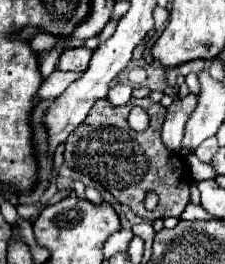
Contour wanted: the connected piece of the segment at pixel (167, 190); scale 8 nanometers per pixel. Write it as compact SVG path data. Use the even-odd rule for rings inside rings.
M130 98L130 102L124 106L114 106L108 100L98 100L88 112L86 120L68 136L64 160L70 168L80 170L102 184L116 200L120 200L120 204L130 206L132 212L140 218L180 218L186 204L190 202L190 184L184 182L188 168L184 158L168 150L160 138L164 114L166 108L152 102L150 98ZM134 106L144 108L150 116L150 126L144 132L136 132L128 126L126 118ZM150 190L158 194L158 206L154 210L144 208L144 198Z

